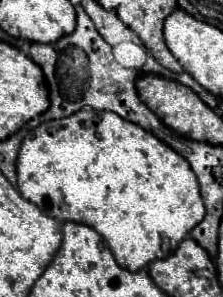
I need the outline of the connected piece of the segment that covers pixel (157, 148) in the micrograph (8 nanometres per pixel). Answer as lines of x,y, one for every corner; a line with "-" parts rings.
77,111
71,117
37,127
21,143
17,187
19,193
45,211
45,215
61,223
77,221
93,227
109,243
117,263
129,271
145,269
155,259
167,257
167,239
169,249
175,251
189,231
205,217
205,203
189,161
149,131
111,111

